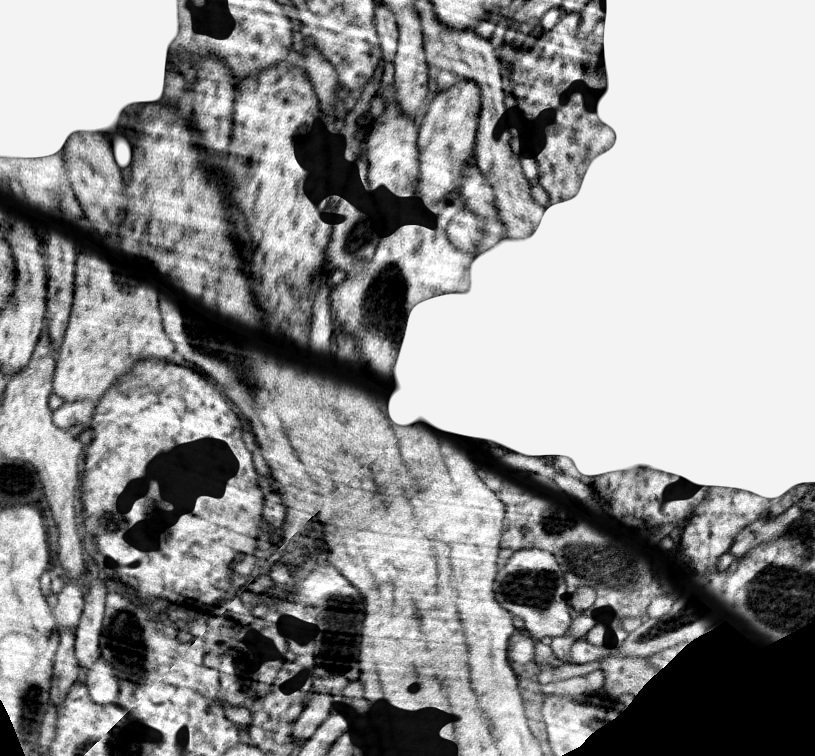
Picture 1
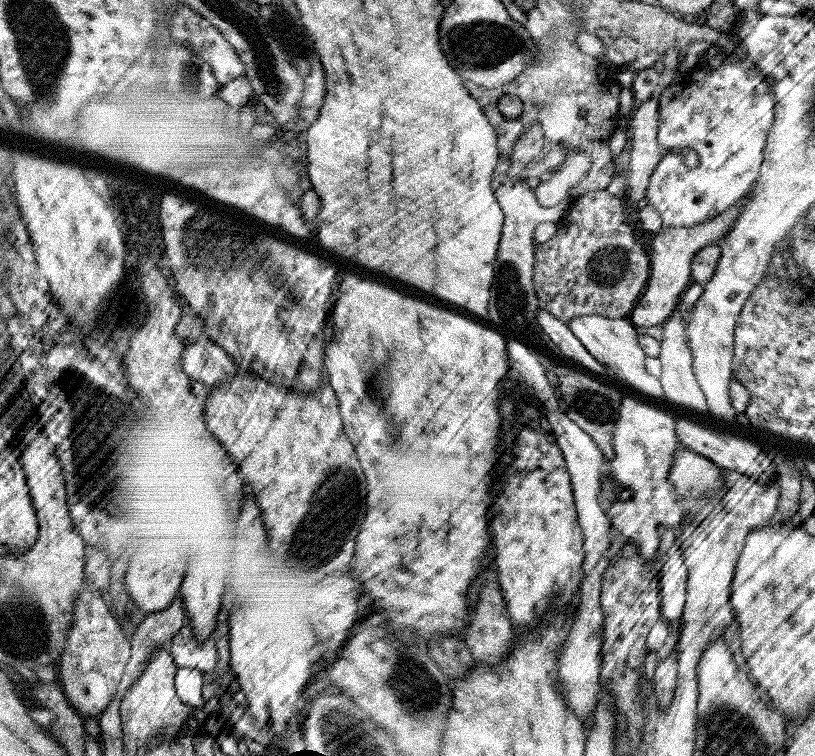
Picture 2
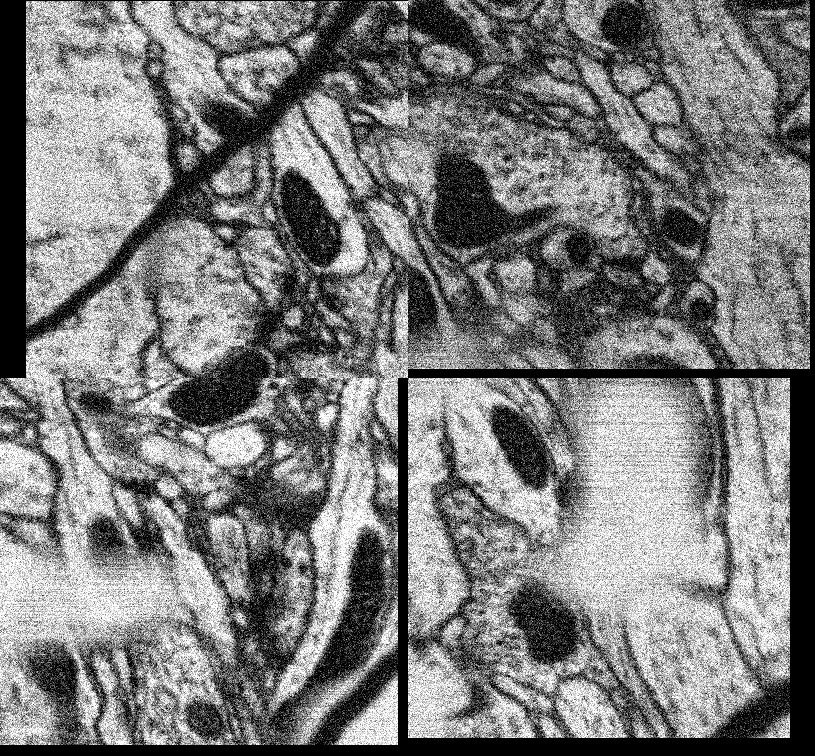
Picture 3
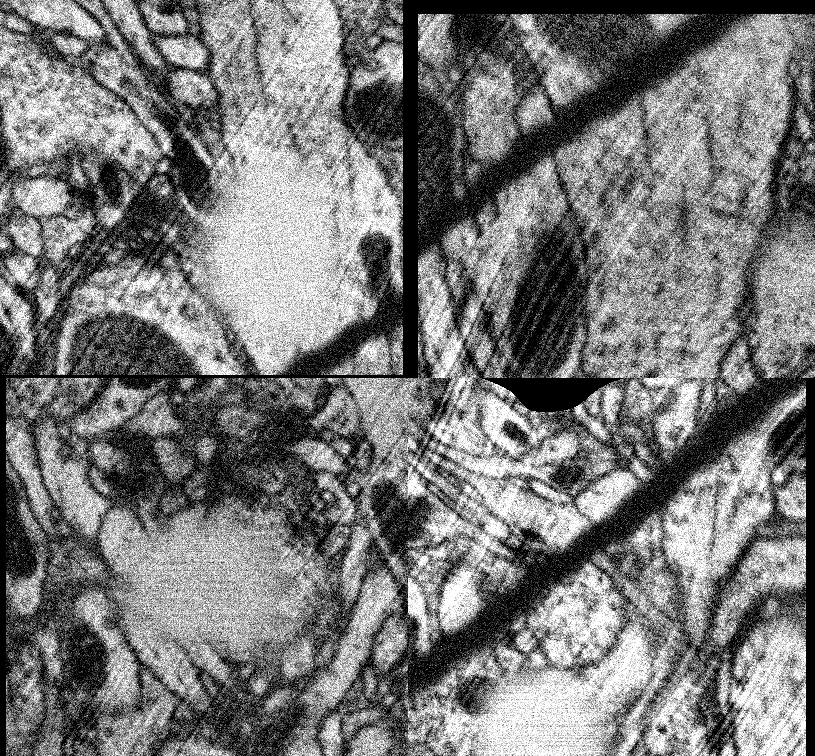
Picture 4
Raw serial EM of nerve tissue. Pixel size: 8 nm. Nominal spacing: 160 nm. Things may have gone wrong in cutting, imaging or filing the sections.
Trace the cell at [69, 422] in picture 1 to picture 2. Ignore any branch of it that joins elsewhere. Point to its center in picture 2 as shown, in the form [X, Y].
[203, 362]

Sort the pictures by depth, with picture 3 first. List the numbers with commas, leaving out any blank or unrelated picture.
3, 4, 2, 1

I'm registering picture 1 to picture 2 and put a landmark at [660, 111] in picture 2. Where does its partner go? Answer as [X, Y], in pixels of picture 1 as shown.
[613, 499]

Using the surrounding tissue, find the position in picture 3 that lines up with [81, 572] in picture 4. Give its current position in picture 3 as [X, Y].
[287, 131]

